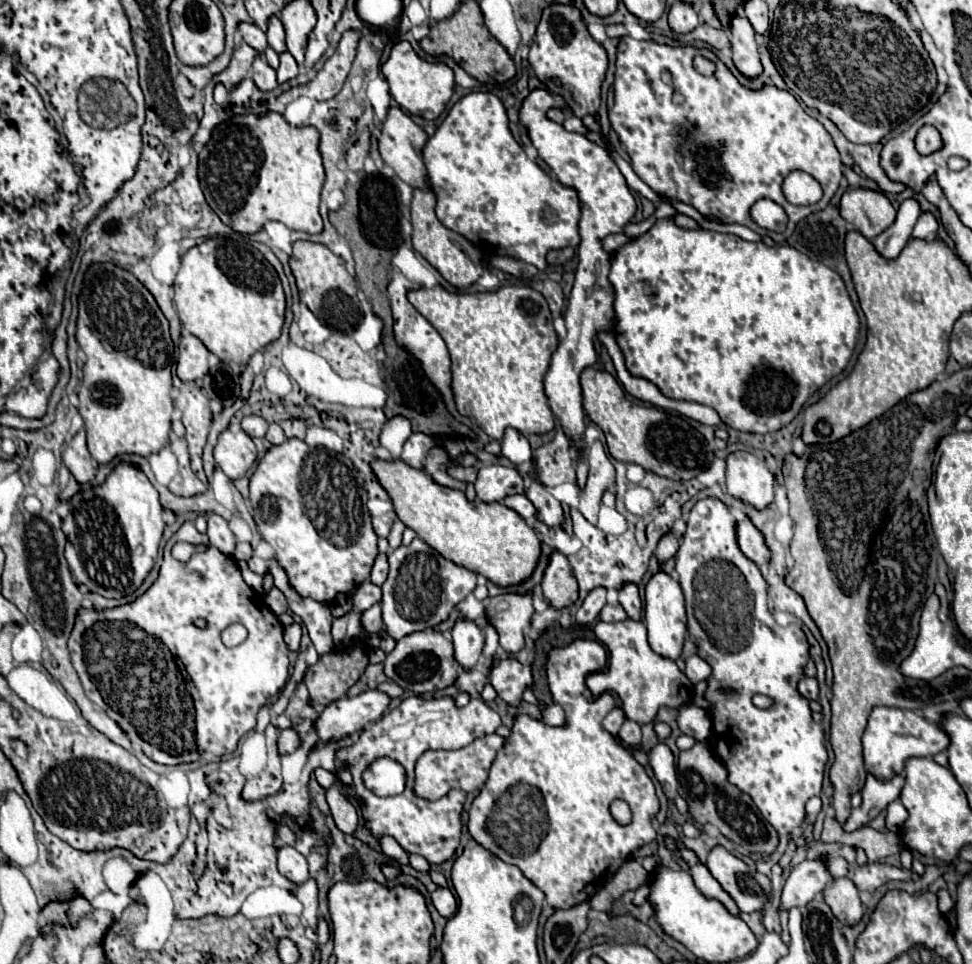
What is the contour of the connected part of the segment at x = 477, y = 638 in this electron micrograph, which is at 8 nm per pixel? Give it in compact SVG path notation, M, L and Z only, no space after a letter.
M458 621L452 629L452 643L454 643L454 655L456 661L466 669L474 669L482 647L484 647L484 633L474 621Z

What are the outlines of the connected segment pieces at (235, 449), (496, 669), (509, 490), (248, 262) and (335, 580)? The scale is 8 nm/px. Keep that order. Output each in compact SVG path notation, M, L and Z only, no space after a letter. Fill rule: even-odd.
M226 429L218 437L218 443L214 447L214 459L216 467L222 469L232 481L240 479L256 461L254 441L244 431L232 433L230 429Z
M504 659L496 661L496 665L490 669L488 681L500 699L516 707L522 701L524 689L532 687L532 673L516 659Z
M484 465L478 471L476 495L480 501L502 501L514 493L524 493L524 479L516 469L502 465Z
M212 237L192 247L174 281L174 301L182 325L198 337L222 363L248 359L282 333L286 297L276 269L250 243Z
M286 439L282 445L270 447L250 479L250 503L260 535L274 547L276 559L288 573L294 589L302 597L312 597L326 605L338 593L352 593L354 587L370 577L378 555L378 537L372 529L366 501L366 489L350 459L322 447L308 447L300 439Z

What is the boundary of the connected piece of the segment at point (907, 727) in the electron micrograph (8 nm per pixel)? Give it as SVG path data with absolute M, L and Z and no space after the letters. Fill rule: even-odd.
M874 707L862 737L866 769L876 777L886 777L886 779L896 773L902 773L906 759L932 757L940 751L946 751L948 745L950 745L948 733L940 725L930 723L916 711L894 709L894 707Z

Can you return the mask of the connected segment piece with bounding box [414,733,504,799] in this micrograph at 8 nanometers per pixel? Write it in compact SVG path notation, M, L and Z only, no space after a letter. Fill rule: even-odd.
M492 733L492 735L472 741L470 745L466 745L462 749L456 749L456 751L426 751L416 763L416 783L414 783L416 795L424 797L424 799L440 799L450 789L460 789L466 793L472 789L480 789L488 777L490 765L494 761L498 749L502 745L504 745L504 737Z

